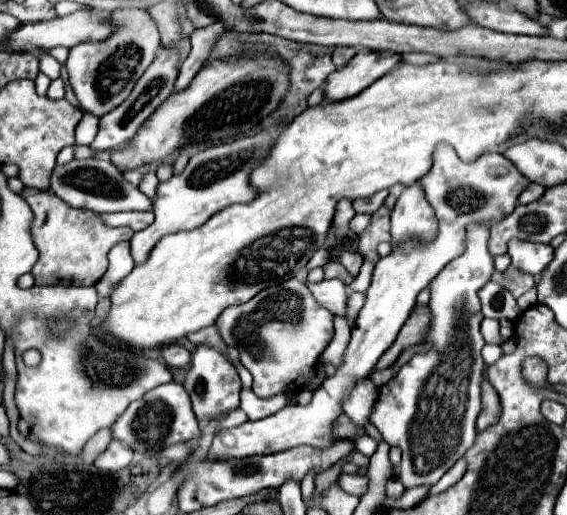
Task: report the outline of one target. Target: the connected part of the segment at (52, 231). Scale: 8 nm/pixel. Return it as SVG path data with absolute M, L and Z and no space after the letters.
M25 188L19 196L31 206L31 236L41 252L41 260L33 266L33 278L37 286L55 286L55 284L77 284L77 286L95 286L107 270L107 252L121 240L129 240L133 230L129 228L111 228L101 222L99 214L89 210L77 210L61 202L51 190L33 190Z

